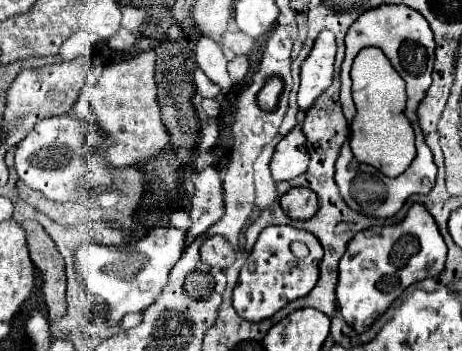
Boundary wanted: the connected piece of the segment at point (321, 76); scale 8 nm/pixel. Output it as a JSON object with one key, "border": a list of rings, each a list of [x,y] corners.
{"border":[[[321,31],[309,57],[301,65],[301,85],[297,93],[297,103],[305,111],[315,103],[315,99],[331,85],[335,61],[335,35],[331,31]]]}

